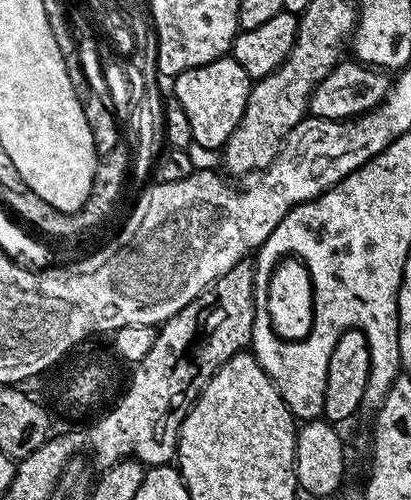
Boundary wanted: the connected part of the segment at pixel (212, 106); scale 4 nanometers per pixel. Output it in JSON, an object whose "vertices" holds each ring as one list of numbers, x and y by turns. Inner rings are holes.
{"vertices":[[224,56,197,68,182,70,180,74,174,75,173,82,173,96,181,104,181,108,185,108,185,116,189,116,194,145,203,150,217,149,216,151,226,147,231,133,235,131,245,112,247,98,251,95,253,82,247,77,245,68,241,68,241,64,237,64,234,58]]}

